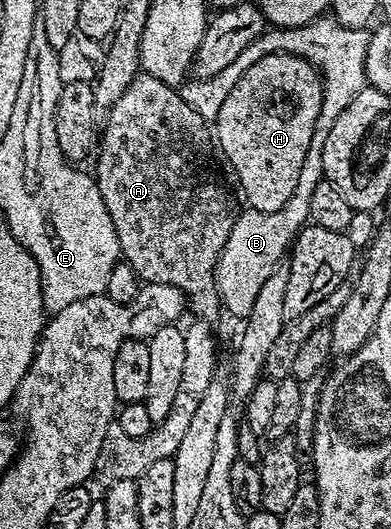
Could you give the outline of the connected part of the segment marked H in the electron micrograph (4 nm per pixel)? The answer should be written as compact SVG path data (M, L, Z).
M292 54L265 56L231 89L214 121L218 150L228 157L249 207L278 212L294 196L315 120L322 109L324 79L306 59Z

